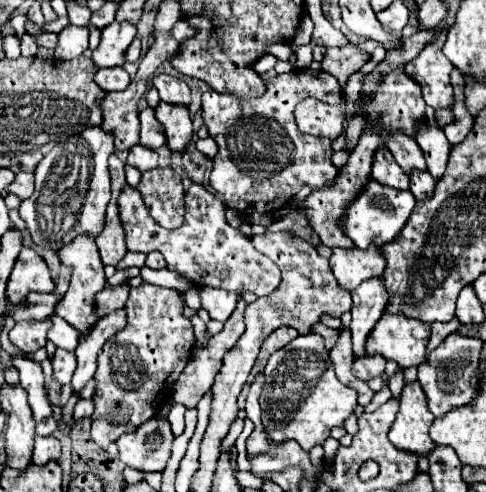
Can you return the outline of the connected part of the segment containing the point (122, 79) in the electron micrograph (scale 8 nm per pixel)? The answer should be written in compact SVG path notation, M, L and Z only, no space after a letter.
M110 67L110 69L100 69L94 77L98 85L106 91L122 91L130 85L130 75L122 67Z

